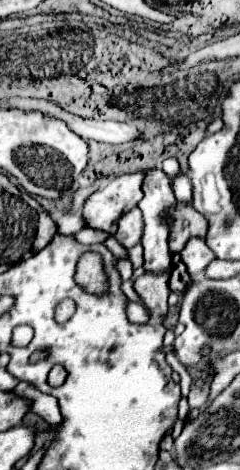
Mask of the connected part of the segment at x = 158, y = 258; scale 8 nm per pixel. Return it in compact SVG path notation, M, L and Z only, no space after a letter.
M145 169L145 179L143 179L143 199L139 203L139 209L143 211L143 221L145 221L145 233L143 233L143 239L141 239L141 245L145 249L145 269L147 271L165 271L169 265L171 265L171 249L169 249L169 231L171 231L171 225L169 225L169 217L167 217L167 211L169 209L175 209L177 205L177 199L175 199L175 193L173 193L173 187L171 187L171 177L163 171L163 169Z

